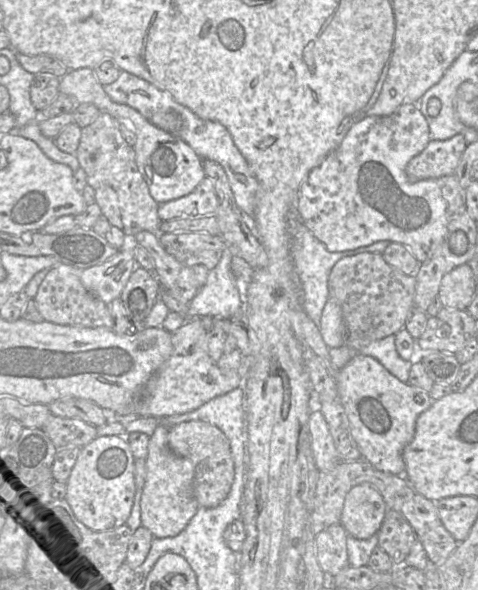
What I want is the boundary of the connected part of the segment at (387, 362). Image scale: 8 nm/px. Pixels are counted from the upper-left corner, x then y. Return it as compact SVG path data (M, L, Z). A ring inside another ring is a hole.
M395 334L374 341L361 348L358 354L376 358L391 374L406 383L412 362L404 360L397 352Z

